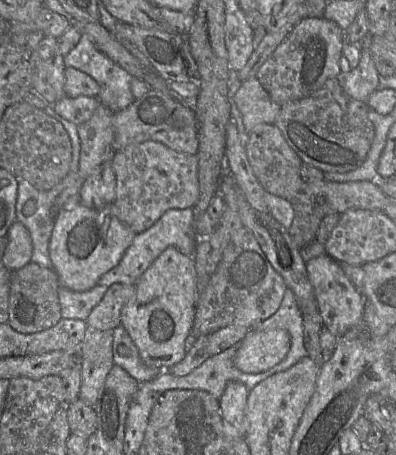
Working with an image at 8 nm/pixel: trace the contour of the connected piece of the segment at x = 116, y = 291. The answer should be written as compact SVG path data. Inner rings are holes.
M112 284L91 310L86 325L92 330L113 330L120 325L121 310L135 295L135 284Z

